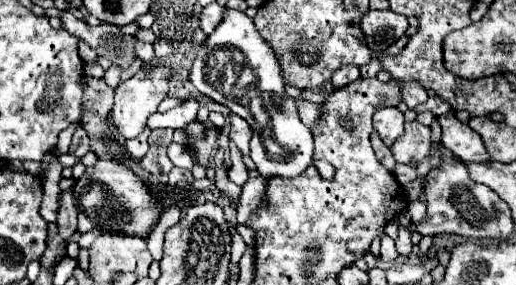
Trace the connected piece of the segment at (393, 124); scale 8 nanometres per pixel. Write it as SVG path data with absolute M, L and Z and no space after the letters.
M383 107L373 115L373 127L379 131L385 145L393 145L397 137L403 135L405 117L397 107Z

